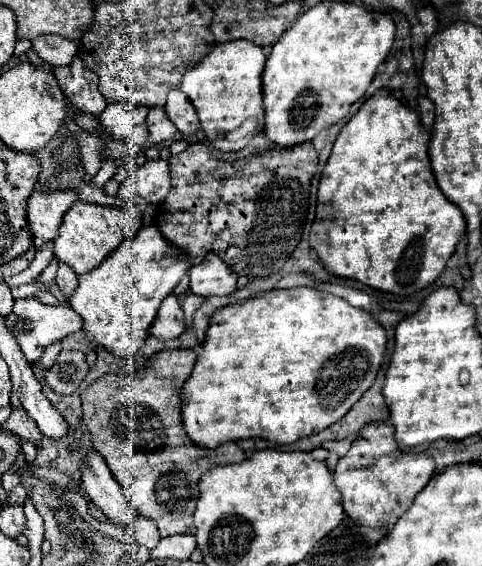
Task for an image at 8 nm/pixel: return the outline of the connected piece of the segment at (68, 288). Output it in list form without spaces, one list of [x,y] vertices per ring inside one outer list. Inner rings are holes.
[[[65,263],[59,265],[55,281],[57,281],[57,287],[61,289],[63,297],[69,297],[75,291],[75,287],[77,287],[77,275],[75,275],[75,271],[71,267],[67,267]]]

